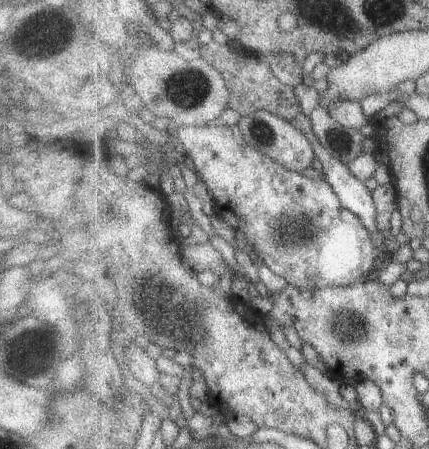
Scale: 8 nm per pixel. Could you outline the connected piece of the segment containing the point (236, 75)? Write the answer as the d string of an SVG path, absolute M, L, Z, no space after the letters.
M214 38L206 44L201 44L200 52L202 57L224 76L231 92L229 108L241 116L249 116L257 110L264 110L293 122L302 113L297 96L293 93L293 86L281 82L267 61L259 61L256 56L248 55L246 52L237 54L231 50L230 45L221 44Z

